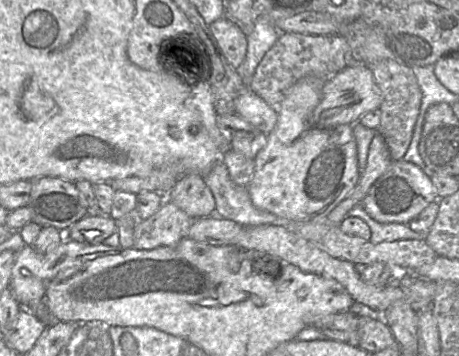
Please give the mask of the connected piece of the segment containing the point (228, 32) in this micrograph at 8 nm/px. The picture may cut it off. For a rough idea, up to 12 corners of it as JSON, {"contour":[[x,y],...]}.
{"contour":[[227,17],[208,25],[233,69],[244,61],[247,40]]}

